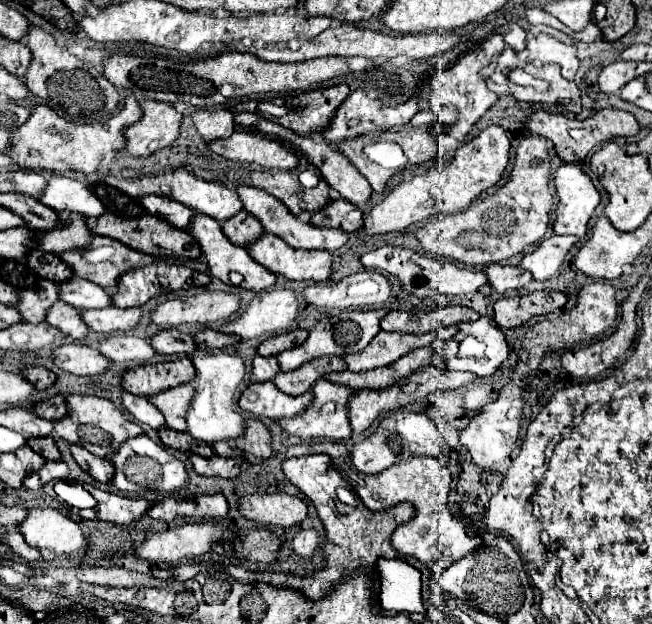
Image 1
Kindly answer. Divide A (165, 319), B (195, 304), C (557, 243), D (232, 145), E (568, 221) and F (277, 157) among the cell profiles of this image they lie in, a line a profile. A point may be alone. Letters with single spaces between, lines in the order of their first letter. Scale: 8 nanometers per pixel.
A B
C
D F
E

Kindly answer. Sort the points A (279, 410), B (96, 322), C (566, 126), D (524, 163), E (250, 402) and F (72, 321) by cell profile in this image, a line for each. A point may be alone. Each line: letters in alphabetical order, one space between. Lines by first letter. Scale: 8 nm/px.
A E
B
C
D
F

